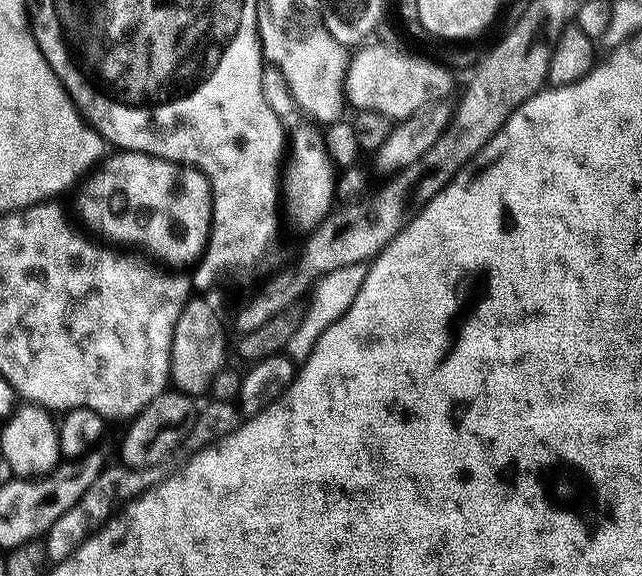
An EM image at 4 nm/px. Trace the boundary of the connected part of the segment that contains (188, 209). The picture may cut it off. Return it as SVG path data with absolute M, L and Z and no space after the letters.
M116 150L113 153L75 193L76 208L89 224L87 227L93 233L101 232L105 241L120 246L142 244L154 252L157 259L172 263L169 265L195 265L204 255L212 232L210 182L190 164L178 164L145 152Z

